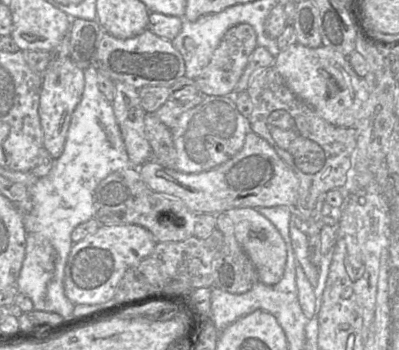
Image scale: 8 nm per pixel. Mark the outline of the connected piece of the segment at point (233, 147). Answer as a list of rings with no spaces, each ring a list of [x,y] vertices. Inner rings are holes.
[[[231,95],[204,96],[195,107],[183,112],[171,129],[176,157],[173,169],[187,174],[211,170],[236,155],[250,131],[248,119],[237,108]]]

